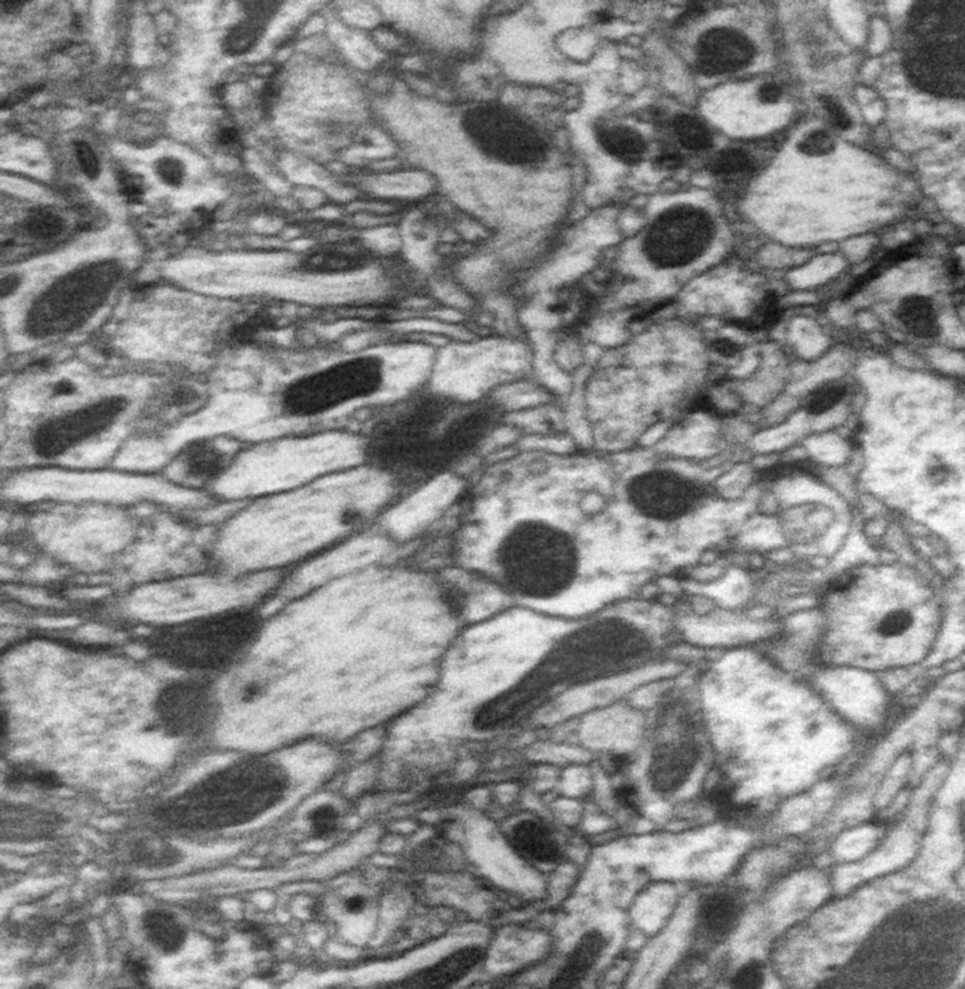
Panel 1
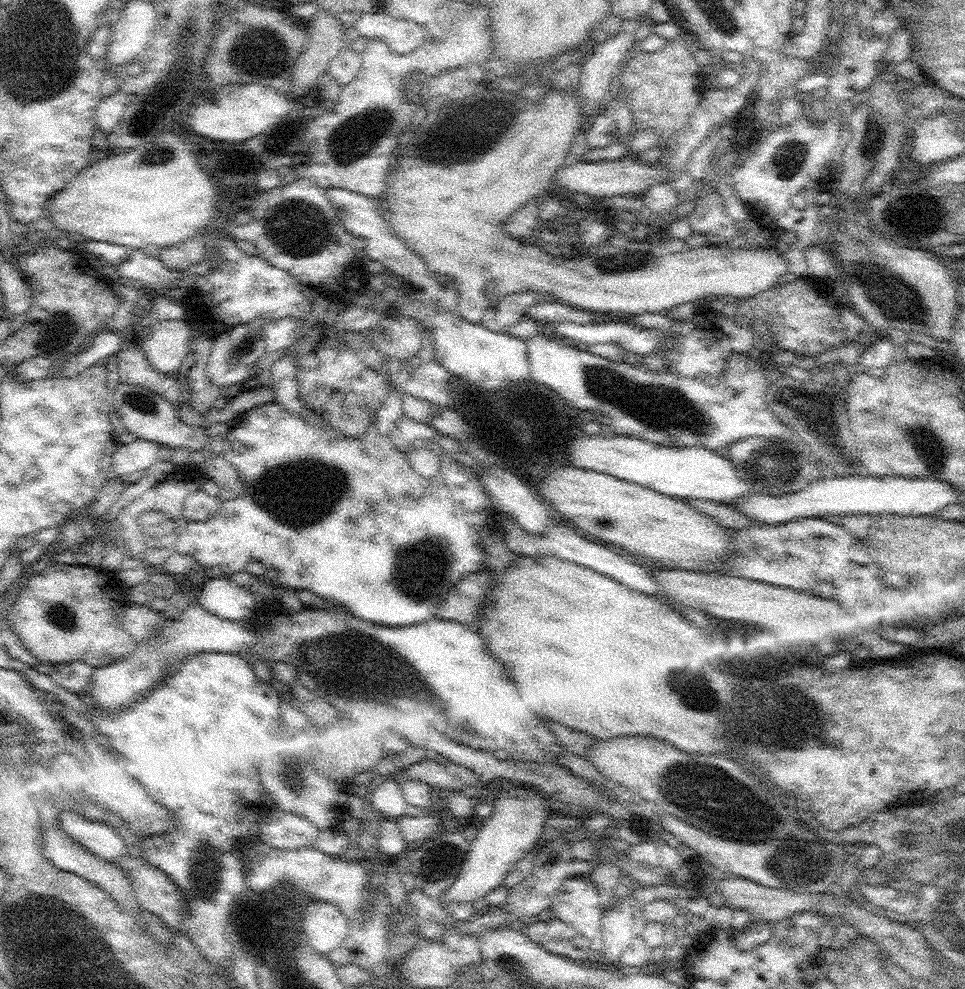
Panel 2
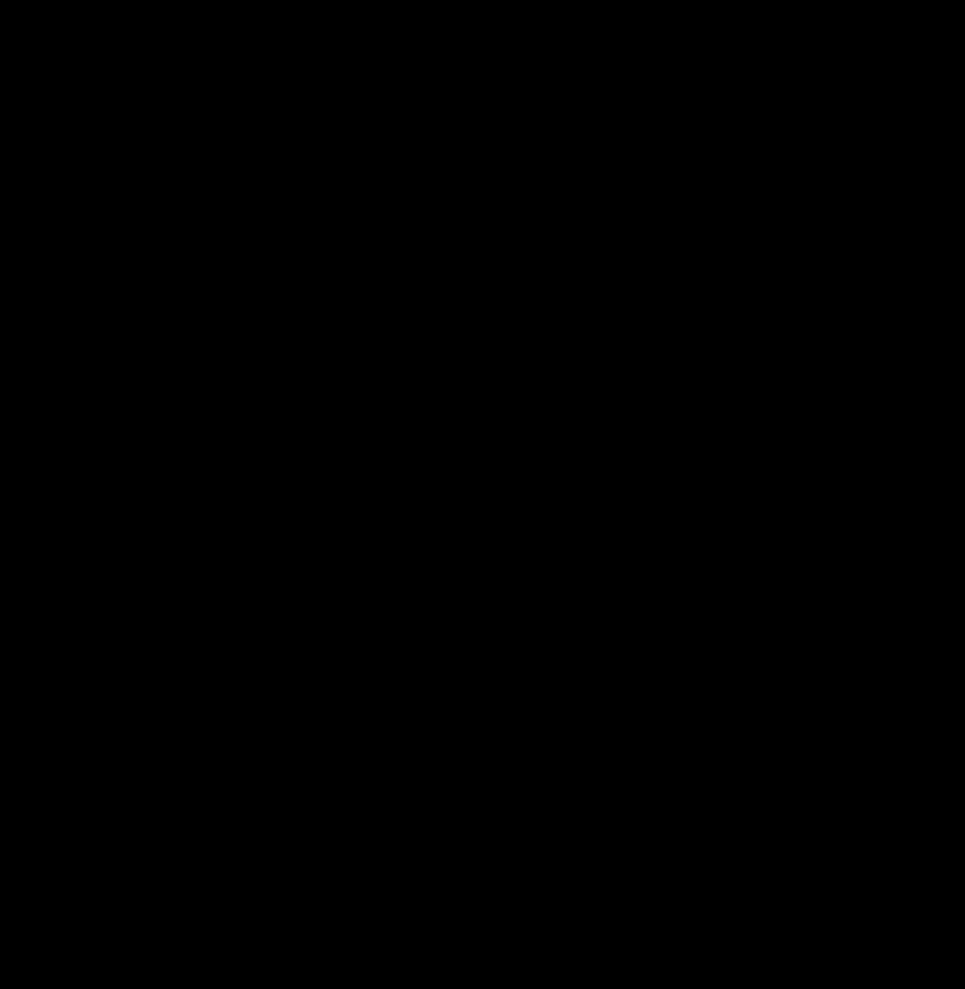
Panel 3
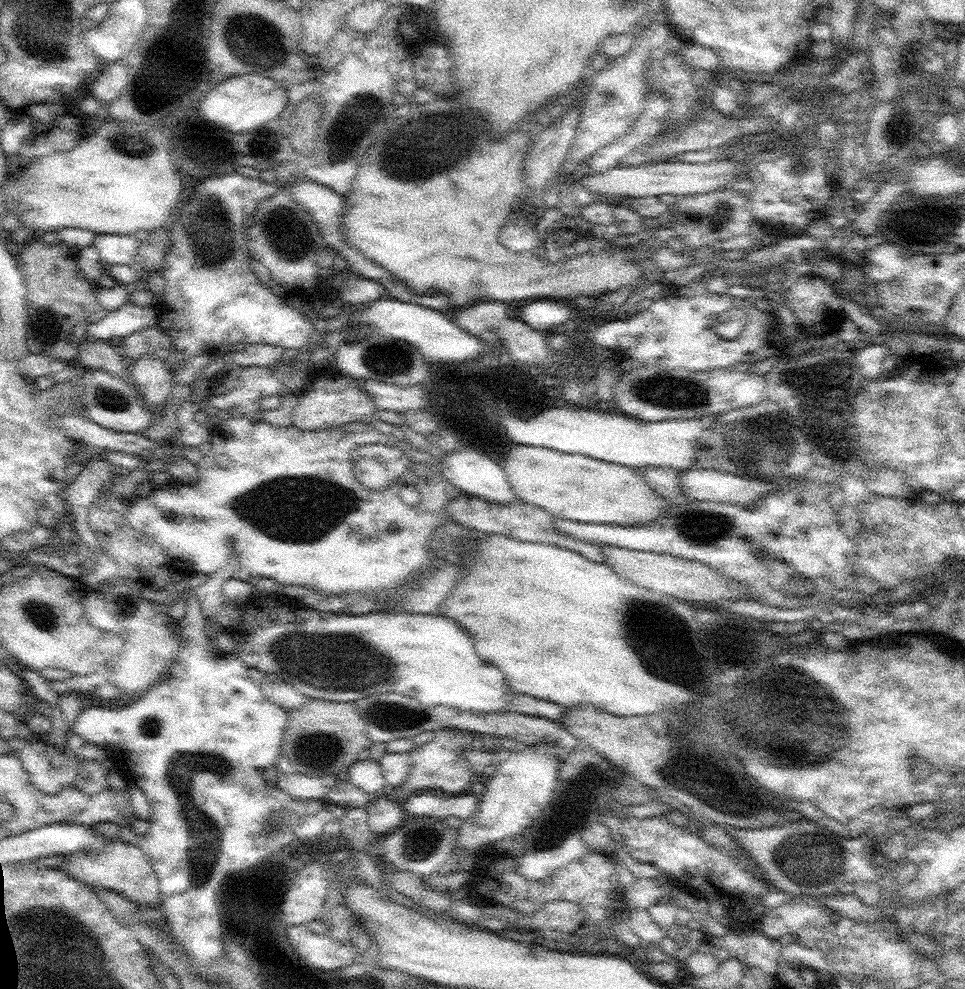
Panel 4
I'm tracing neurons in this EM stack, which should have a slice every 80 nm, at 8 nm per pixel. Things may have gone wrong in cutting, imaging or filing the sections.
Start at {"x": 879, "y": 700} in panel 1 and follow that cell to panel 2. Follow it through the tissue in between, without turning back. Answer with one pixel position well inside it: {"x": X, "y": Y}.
{"x": 113, "y": 686}

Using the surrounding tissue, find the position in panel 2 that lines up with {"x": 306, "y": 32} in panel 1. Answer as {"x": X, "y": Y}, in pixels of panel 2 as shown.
{"x": 668, "y": 19}

